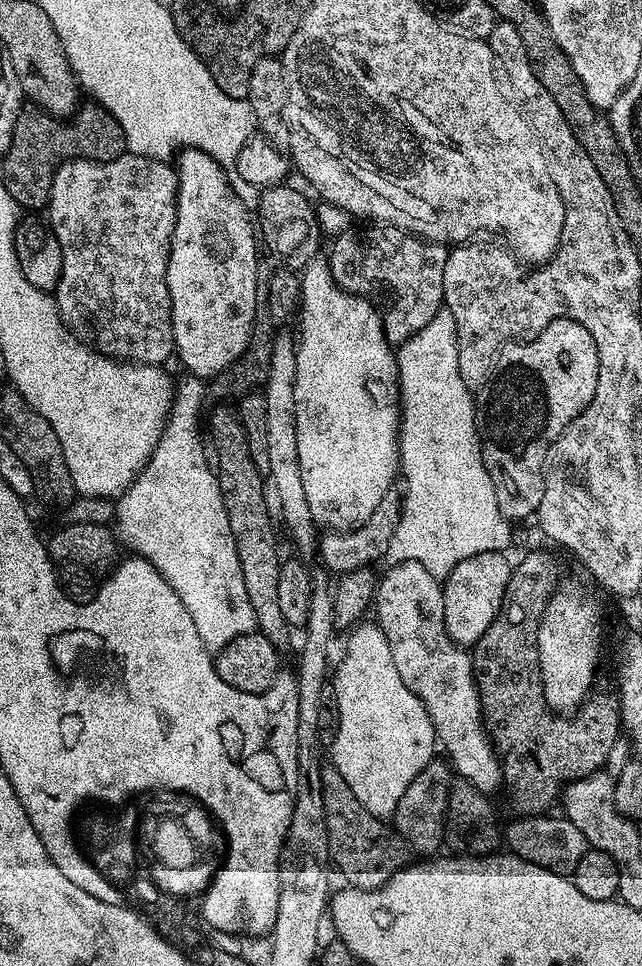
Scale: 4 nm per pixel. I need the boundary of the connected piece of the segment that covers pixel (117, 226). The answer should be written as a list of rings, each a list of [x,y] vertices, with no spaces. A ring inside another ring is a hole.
[[[125,154],[118,158],[114,158],[110,162],[102,162],[101,164],[99,164],[97,160],[67,160],[67,162],[56,171],[52,179],[50,194],[48,195],[48,202],[46,205],[46,213],[47,212],[48,216],[46,215],[46,220],[50,225],[50,230],[58,238],[58,246],[62,246],[62,274],[60,275],[60,281],[57,282],[54,289],[54,299],[56,302],[56,309],[60,312],[60,317],[64,319],[64,325],[72,331],[73,336],[80,337],[85,344],[95,348],[98,352],[103,352],[105,356],[111,356],[117,360],[131,362],[133,364],[167,365],[167,360],[169,359],[171,361],[174,356],[174,349],[172,346],[172,307],[170,306],[170,290],[166,286],[166,266],[170,258],[170,246],[172,245],[174,222],[176,221],[176,171],[173,165],[163,160],[151,160],[145,156],[133,156],[131,154]]]

